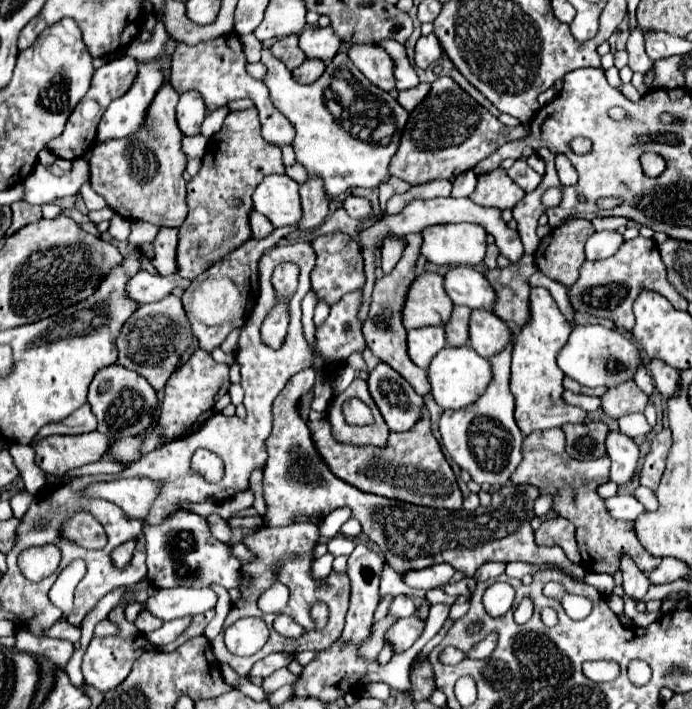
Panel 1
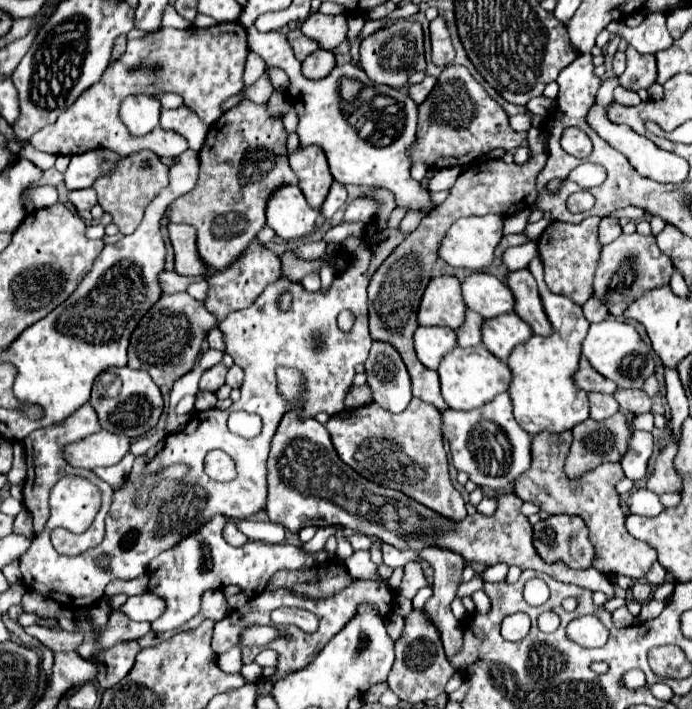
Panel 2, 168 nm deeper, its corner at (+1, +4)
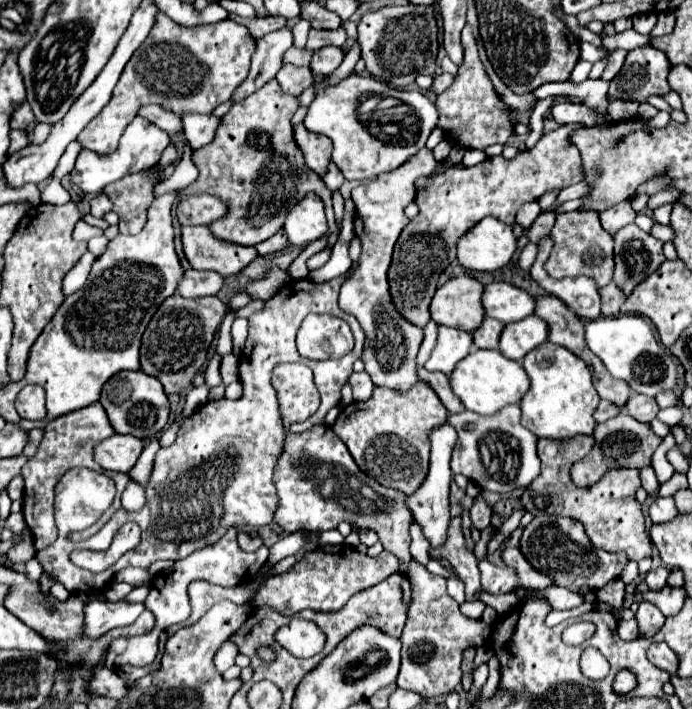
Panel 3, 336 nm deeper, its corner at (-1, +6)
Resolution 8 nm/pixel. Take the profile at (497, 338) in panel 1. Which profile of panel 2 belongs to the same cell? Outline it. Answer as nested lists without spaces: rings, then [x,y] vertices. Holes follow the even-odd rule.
[[[515,313],[499,315],[495,319],[485,319],[481,325],[481,339],[483,345],[501,361],[507,361],[513,347],[525,343],[533,331],[529,325],[519,319]]]

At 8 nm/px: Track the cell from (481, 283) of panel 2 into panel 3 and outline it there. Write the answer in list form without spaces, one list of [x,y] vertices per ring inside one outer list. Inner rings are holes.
[[[491,283],[483,293],[483,307],[487,317],[503,323],[515,323],[535,313],[535,299],[509,283]]]

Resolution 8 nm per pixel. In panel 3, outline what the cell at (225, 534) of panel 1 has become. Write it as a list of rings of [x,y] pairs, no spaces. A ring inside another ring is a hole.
[[[239,533],[239,547],[243,551],[257,551],[263,545],[261,537],[251,537],[247,533]]]

